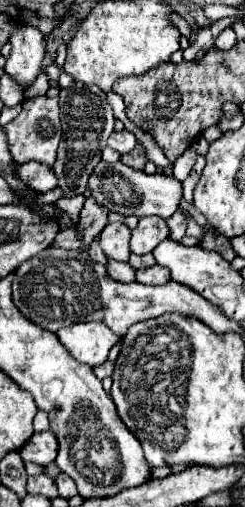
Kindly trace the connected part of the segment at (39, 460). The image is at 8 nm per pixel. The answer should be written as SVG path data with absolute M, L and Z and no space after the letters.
M46 430L46 432L34 434L28 440L28 444L22 448L22 452L18 452L18 454L24 462L34 462L34 464L46 466L46 464L54 462L56 452L58 452L56 434L52 430Z

